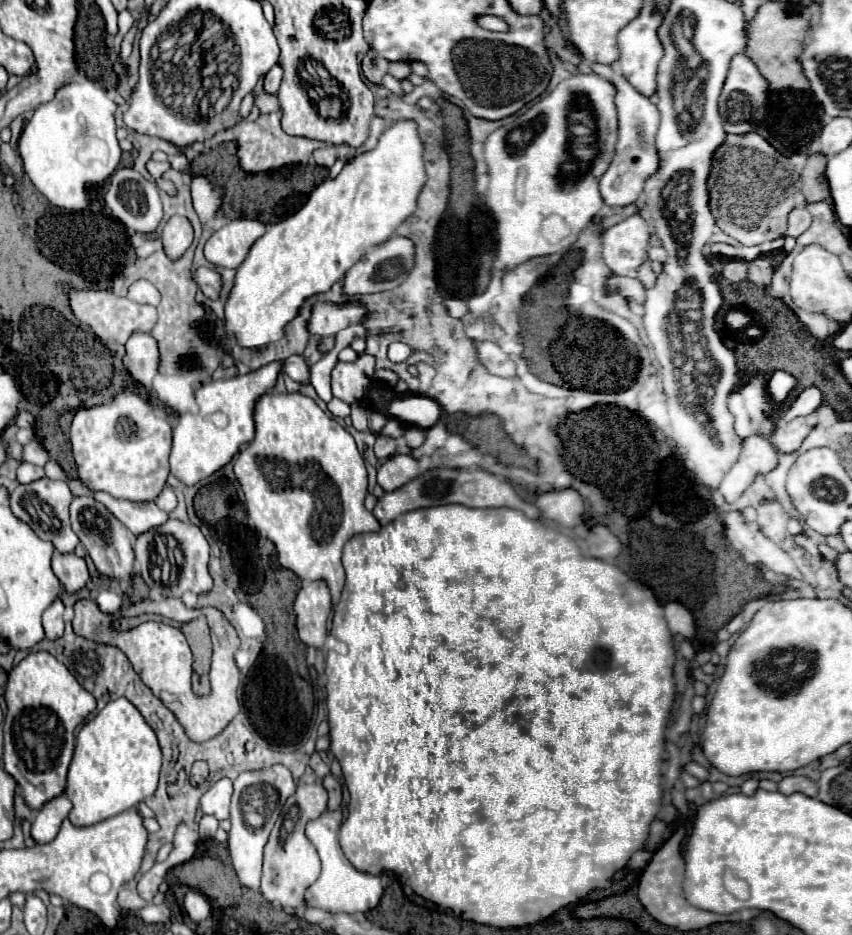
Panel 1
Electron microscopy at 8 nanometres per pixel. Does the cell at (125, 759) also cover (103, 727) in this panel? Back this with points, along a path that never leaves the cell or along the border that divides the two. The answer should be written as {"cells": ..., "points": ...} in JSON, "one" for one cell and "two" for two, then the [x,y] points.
{"cells":"one","points":[[118,762]]}

